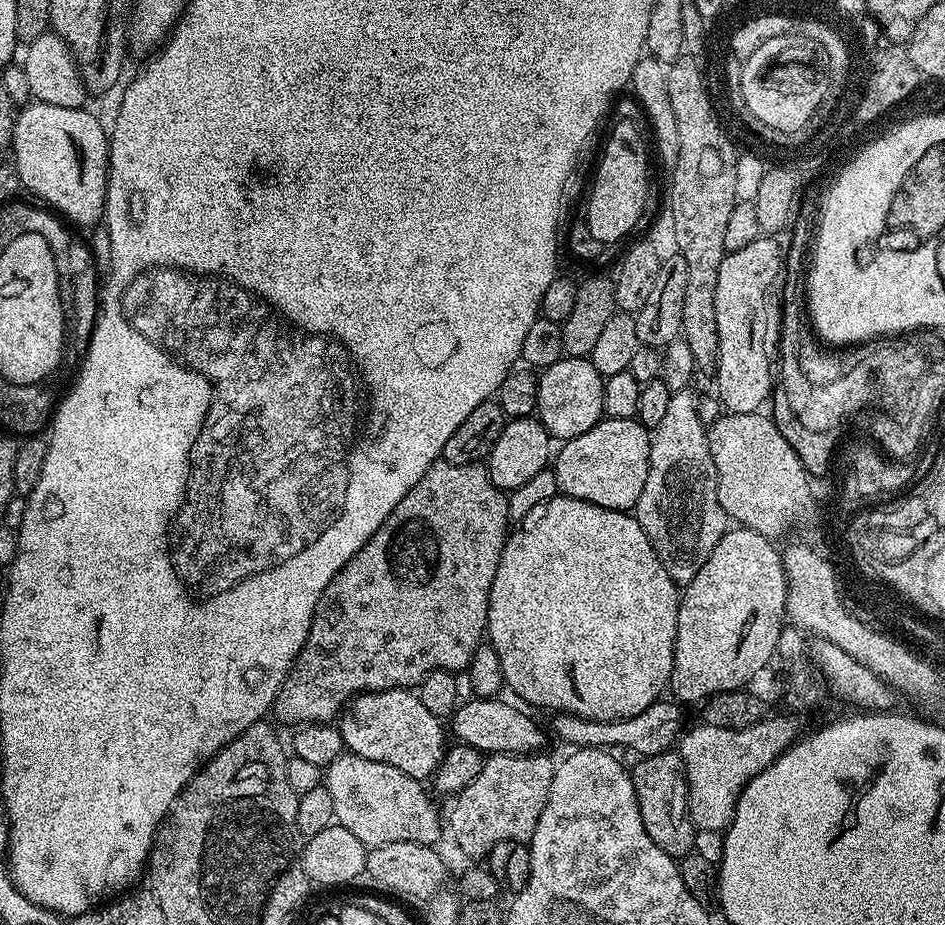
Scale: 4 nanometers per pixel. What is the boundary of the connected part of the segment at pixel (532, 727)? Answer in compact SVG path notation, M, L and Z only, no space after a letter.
M504 698L465 699L450 717L450 732L462 744L474 746L485 754L510 752L513 754L536 754L544 744L544 732L523 712L523 707L515 708Z

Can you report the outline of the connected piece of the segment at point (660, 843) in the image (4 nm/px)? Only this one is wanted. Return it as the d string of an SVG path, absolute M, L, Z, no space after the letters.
M674 750L641 757L630 773L644 828L657 848L672 859L691 855L695 849L696 827L688 816L688 782L684 760Z

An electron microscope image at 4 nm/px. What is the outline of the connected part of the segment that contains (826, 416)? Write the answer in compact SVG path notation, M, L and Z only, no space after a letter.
M874 338L863 344L848 346L844 348L844 360L848 356L860 356L856 364L848 364L840 376L832 376L828 372L828 380L820 384L820 380L808 380L808 368L778 368L778 389L773 391L772 400L786 400L786 404L772 404L772 406L786 406L786 408L772 408L772 419L782 436L788 444L797 452L807 473L812 475L825 475L829 470L830 458L844 432L846 424L854 417L861 415L860 406L866 404L880 404L890 406L904 398L914 378L924 370L926 364L916 364L916 347L910 340L898 342L896 338Z

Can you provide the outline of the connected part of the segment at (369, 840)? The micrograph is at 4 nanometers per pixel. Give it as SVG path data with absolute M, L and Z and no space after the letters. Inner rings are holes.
M344 752L325 769L324 786L330 790L333 799L335 821L350 830L365 847L400 841L437 843L440 816L428 797L429 789L424 789L421 781L402 774L394 766Z

